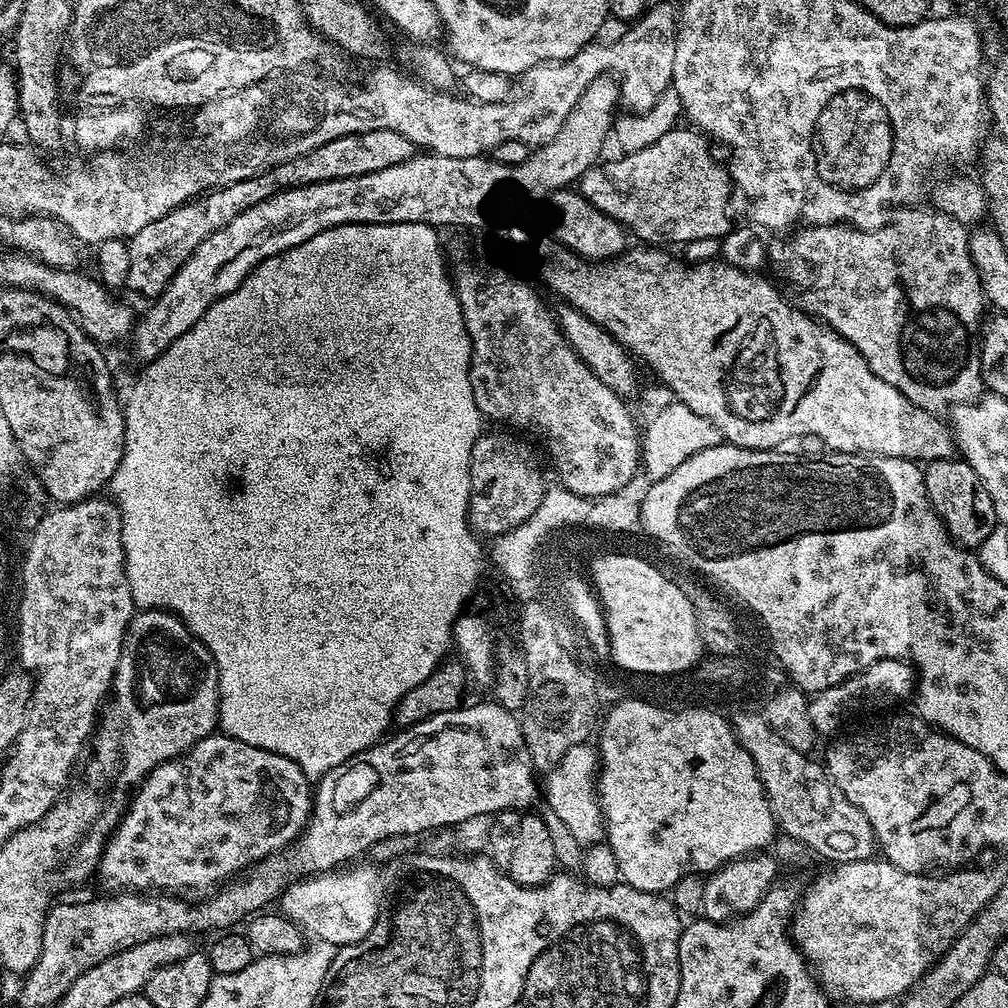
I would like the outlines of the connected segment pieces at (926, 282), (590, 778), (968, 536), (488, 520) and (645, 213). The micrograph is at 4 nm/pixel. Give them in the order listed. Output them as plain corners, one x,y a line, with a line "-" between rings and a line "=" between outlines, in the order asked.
900,206
895,209
896,212
892,216
892,221
889,224
884,224
881,228
876,228
873,232
863,232
860,228
852,228
856,226
849,226
847,223
841,222
838,224
810,224
807,226
800,226
795,229
791,234
785,235
788,236
785,240
768,240
766,244
766,258
770,263
770,268
777,272
782,279
785,280
788,284
793,284
796,288
801,288
802,291
808,292
808,296
812,299
812,308
811,311
815,313
817,317
823,323
827,324
829,328
833,328
843,340
850,342
855,346
857,350
862,354
862,358
866,358
866,362
870,366
870,370
874,370
874,374
878,374
878,378
882,378
882,382
890,382
890,386
894,386
894,390
898,390
906,398
910,398
910,402
914,402
919,408
924,408
926,411
936,414
941,410
939,408
947,409
953,404
962,404
965,402
972,402
981,395
982,392
982,377
980,374
980,358
978,355
978,333
982,328
982,317
985,315
984,308
986,309
986,297
984,294
984,289
980,283
980,275
976,273
976,267
972,261
972,254
970,252
970,232
965,225
959,224
958,221
952,216
948,216
945,212
937,212
935,210
929,210
927,207
916,208
917,206
=
591,743
570,746
565,756
554,770
550,770
542,780
542,796
548,799
547,810
554,810
562,818
563,825
570,828
575,838
584,846
601,843
605,839
604,818
600,814
600,801
596,794
598,775
598,752
=
963,458
951,460
929,460
923,465
924,489
932,509
940,515
940,521
948,528
957,544
969,549
979,549
998,527
994,502
990,490
982,486
982,478
=
504,430
496,431
500,432
485,431
479,436
474,442
474,450
472,451
470,498
468,499
468,526
480,538
485,538
484,536
504,538
520,530
524,524
528,523
528,520
534,512
538,510
539,503
544,499
544,493
546,491
544,476
540,473
540,464
536,461
536,456
532,453
531,446
523,444
520,441
523,439
519,435
509,434
=
677,126
654,144
647,145
637,152
621,155
621,160
612,160
609,164
588,168
580,175
578,191
600,212
605,212
610,219
623,224
629,233
637,236
637,241
660,246
663,240
677,240
688,244
691,240
708,240
711,236
719,237
720,224
728,220
728,199
734,192
734,181
729,169
724,168
712,157
713,145
709,137
691,127

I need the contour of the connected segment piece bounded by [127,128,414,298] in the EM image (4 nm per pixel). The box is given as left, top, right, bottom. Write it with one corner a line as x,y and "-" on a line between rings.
370,130
358,134
346,134
342,138
334,138
334,142
326,142
306,154
293,160
286,160
273,168
267,168
254,178
246,178
242,182
227,184
224,188
211,189
203,198
193,198
179,204
174,210
162,214
150,226
138,230
127,241
130,254
130,274
127,287
133,288
140,296
155,298
178,274
178,270
190,258
190,254
214,230
218,230
240,212
250,206
258,206
258,202
277,196
285,188
301,188
307,184
317,184
338,178
354,178
362,174
374,174
374,170
386,170
386,166
398,166
398,162
406,162
414,154
414,146
402,134
394,130

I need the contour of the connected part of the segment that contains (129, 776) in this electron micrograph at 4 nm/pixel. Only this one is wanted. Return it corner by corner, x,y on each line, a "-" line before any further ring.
145,608
137,611
132,620
128,623
128,633
124,635
124,645
118,658
116,673
112,679
112,691
106,707
99,713
98,723
94,729
94,735
90,740
90,752
92,748
92,768
96,771
96,784
104,788
107,784
112,784
117,780
120,784
139,785
144,777
149,776
160,764
167,763
179,756
191,751
198,742
202,742
207,736
213,735
217,731
220,719
220,683
218,682
218,666
210,654
210,650
198,637
192,635
190,629
184,625
179,616
172,615
171,612
164,611
163,608

